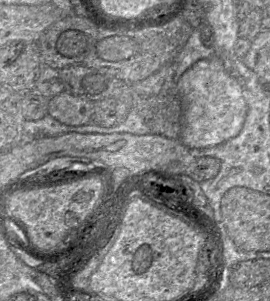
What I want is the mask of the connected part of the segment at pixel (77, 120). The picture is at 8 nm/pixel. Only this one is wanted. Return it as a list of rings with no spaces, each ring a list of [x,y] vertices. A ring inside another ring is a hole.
[[[67,91],[49,98],[47,113],[67,126],[82,126],[90,123],[94,101]]]

